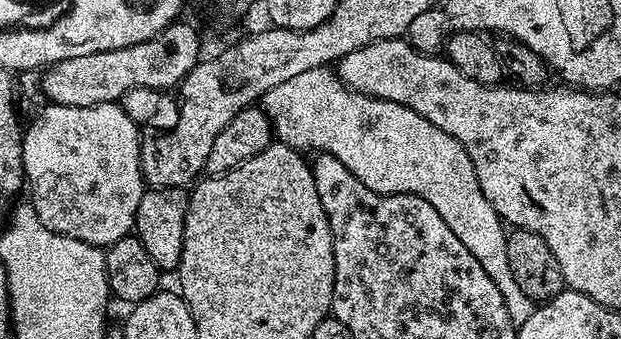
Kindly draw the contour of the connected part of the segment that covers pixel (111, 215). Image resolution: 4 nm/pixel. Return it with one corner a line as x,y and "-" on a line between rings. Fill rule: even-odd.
118,102
96,104
92,108
72,108
71,106
46,104
42,111
37,111
33,115
33,119
38,122
38,130
34,130
34,138
28,138
24,134
22,136
22,163
26,173
24,182
28,187
28,194
30,190
29,201
36,208
36,216
40,216
40,220
54,234
63,234
69,238
84,240
93,246
108,248
112,244
116,244
116,240
127,237
134,228
136,208
140,208
142,195
148,189
146,183
142,181
142,169
140,168
140,152
143,143
143,139
138,138
140,127
132,120
128,120
128,116
122,111
122,107

